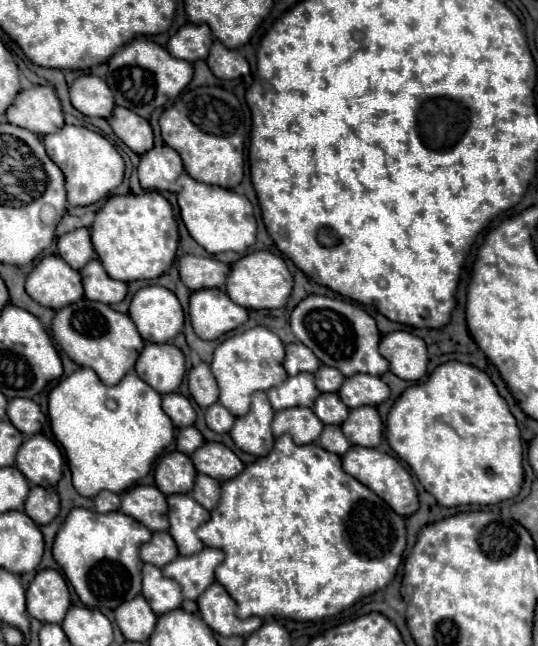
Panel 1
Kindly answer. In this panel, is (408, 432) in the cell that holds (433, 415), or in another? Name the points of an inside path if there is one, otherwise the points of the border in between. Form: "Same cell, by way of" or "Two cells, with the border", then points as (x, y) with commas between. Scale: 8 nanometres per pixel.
Same cell, by way of (421, 408)

